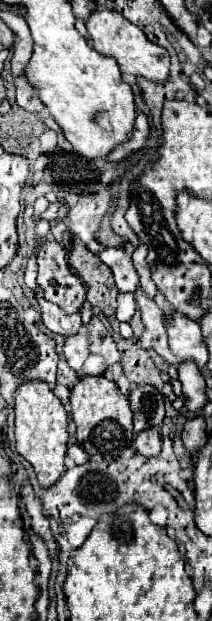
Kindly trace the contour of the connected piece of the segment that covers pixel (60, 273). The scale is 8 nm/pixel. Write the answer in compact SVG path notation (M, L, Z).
M44 242L38 250L38 284L44 288L46 300L58 304L66 314L78 312L86 300L86 288L82 286L78 276L72 274L66 260L66 250L58 242Z

